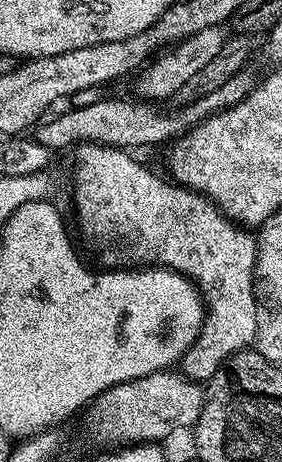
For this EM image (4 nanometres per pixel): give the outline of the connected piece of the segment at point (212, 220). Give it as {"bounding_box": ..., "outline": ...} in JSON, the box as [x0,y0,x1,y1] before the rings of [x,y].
{"bounding_box":[74,142,260,382],"outline":[[[82,142],[74,152],[74,214],[78,217],[83,236],[110,246],[112,253],[130,261],[127,263],[150,263],[158,268],[174,270],[197,285],[204,303],[204,321],[196,340],[188,352],[184,352],[180,370],[193,382],[209,382],[233,354],[253,347],[258,336],[260,303],[254,293],[254,265],[258,259],[255,235],[247,227],[233,222],[203,194],[187,190],[165,177],[157,178],[144,163],[137,162],[130,155],[133,153],[129,149],[101,146],[99,142]]]}

